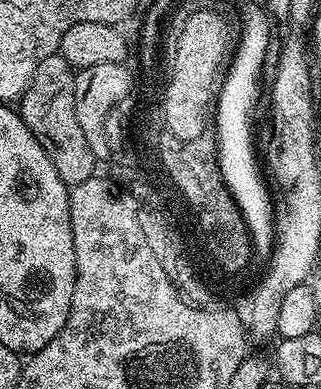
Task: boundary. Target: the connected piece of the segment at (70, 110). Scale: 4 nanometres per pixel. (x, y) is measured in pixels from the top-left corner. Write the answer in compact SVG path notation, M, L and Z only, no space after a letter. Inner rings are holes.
M60 54L46 57L38 69L34 69L34 77L30 77L30 85L18 100L20 116L24 124L38 137L42 149L54 161L54 169L58 169L58 177L68 184L69 188L77 187L82 181L93 178L97 174L98 164L90 149L90 141L86 141L86 133L82 133L82 125L78 125L78 113L74 101L77 72Z

